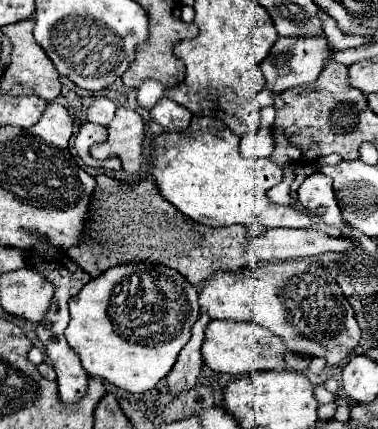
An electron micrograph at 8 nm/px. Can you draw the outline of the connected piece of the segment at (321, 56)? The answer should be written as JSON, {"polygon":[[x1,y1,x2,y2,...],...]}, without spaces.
{"polygon":[[320,36,318,40,310,40,310,38,278,38,274,48,270,50,270,56,264,60,266,88,280,94,286,88,312,82,322,72,326,60,330,60,330,50,328,50,328,44,326,44,324,36]]}

